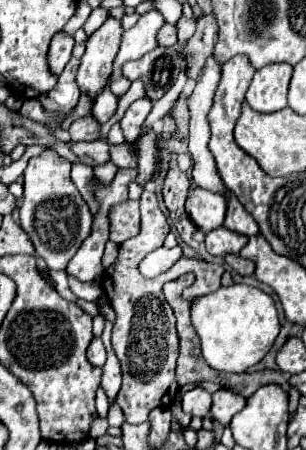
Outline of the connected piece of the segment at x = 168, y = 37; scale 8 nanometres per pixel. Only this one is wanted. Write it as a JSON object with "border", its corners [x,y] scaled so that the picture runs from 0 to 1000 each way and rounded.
{"border":[[[539,51],[539,60],[520,69],[520,100],[526,104],[565,104],[578,96],[578,60]]]}

